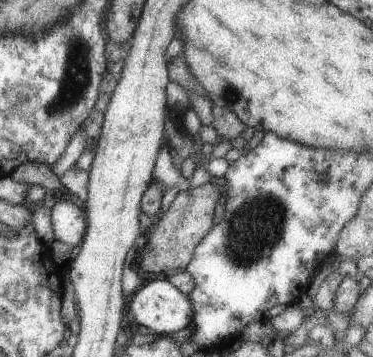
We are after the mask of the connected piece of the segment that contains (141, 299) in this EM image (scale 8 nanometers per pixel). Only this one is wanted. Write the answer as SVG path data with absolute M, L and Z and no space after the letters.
M168 279L144 282L129 296L126 304L136 323L146 327L157 337L166 337L167 334L180 331L186 328L191 320L191 303L187 295L174 288Z

